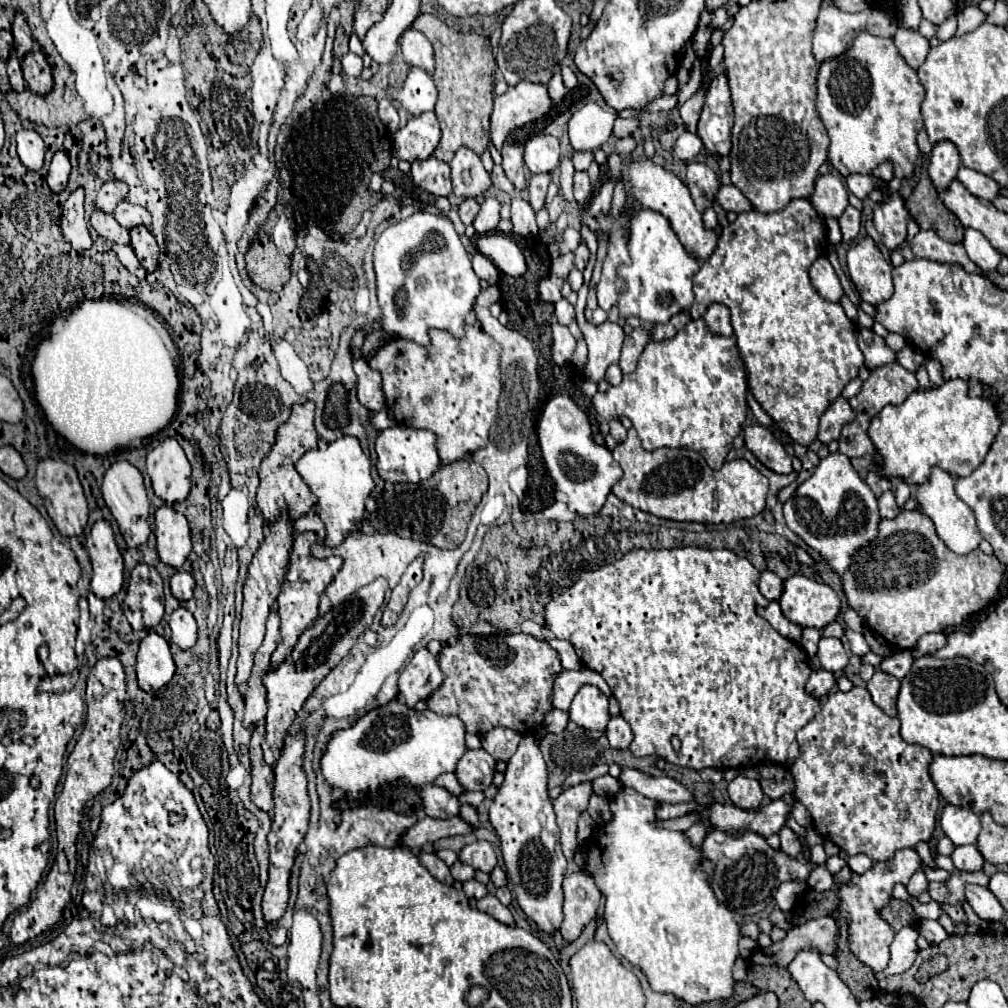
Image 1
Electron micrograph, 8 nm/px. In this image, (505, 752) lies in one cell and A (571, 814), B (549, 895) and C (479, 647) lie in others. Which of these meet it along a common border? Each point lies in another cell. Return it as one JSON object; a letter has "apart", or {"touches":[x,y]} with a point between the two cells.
{"A":"apart","B":{"touches":[516,749]},"C":{"touches":[504,727]}}

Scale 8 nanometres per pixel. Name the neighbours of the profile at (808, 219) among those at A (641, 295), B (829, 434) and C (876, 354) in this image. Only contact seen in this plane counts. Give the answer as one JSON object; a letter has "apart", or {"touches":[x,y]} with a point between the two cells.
{"A":{"touches":[691,286]},"B":{"touches":[822,414]},"C":{"touches":[859,347]}}

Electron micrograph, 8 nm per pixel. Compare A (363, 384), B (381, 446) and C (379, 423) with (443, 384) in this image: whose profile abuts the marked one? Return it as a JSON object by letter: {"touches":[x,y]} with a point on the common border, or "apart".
{"A":{"touches":[380,382]},"B":{"touches":[430,431]},"C":{"touches":[390,416]}}

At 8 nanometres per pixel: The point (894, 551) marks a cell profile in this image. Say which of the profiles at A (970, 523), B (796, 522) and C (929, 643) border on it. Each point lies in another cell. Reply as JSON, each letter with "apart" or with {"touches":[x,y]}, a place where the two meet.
{"A":{"touches":[940,538]},"B":{"touches":[861,547]},"C":{"touches":[924,634]}}

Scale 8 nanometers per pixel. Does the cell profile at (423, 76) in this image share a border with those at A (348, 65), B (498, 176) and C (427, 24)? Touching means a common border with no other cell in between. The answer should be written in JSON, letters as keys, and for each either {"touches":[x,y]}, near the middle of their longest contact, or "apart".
{"A":"apart","B":"apart","C":{"touches":[437,91]}}

